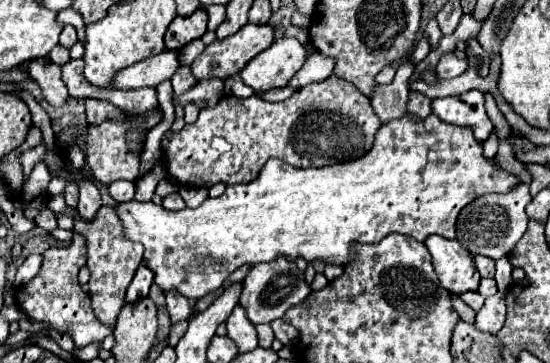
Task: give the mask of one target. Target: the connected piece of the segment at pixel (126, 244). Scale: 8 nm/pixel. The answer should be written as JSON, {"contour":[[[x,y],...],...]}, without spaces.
{"contour":[[[54,195],[48,201],[48,207],[58,215],[58,213],[72,213],[74,215],[74,231],[84,233],[86,241],[88,241],[88,269],[90,269],[90,299],[92,299],[92,307],[94,313],[100,321],[104,321],[106,325],[114,325],[116,317],[124,305],[124,289],[130,285],[136,267],[142,261],[142,245],[130,241],[124,235],[124,227],[116,215],[116,211],[112,207],[102,207],[96,215],[94,221],[82,221],[76,213],[76,209],[66,207],[64,197],[62,195]]]}

